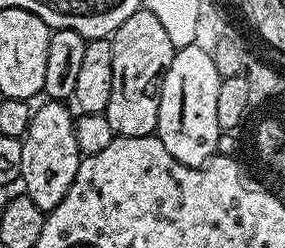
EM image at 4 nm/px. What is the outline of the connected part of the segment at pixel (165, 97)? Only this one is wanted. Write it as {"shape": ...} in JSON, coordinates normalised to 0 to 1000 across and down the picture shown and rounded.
{"shape":[[[695,185],[614,202],[554,411],[554,565],[618,649],[663,673],[716,673],[737,653],[765,605],[772,532],[758,488],[758,387],[772,375],[782,310],[761,290],[740,210]]]}

